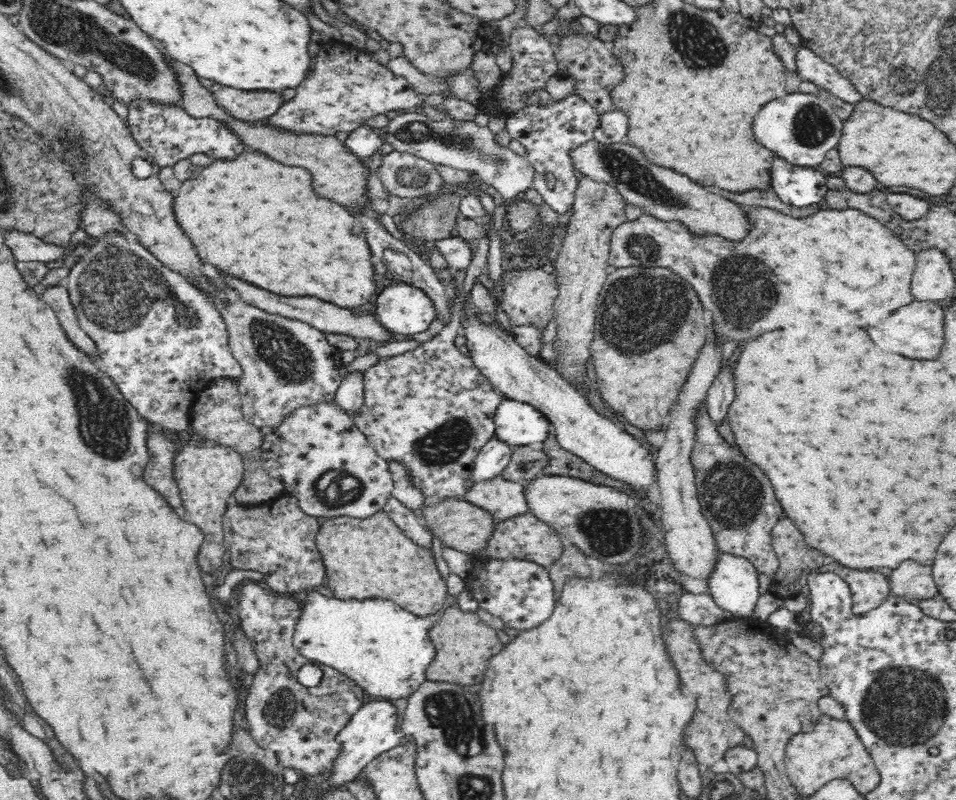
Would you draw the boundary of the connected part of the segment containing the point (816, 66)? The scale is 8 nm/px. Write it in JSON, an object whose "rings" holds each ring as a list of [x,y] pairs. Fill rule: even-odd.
{"rings":[[[802,45],[795,50],[797,70],[803,80],[826,89],[830,94],[844,102],[855,105],[863,101],[864,98],[858,89],[834,66],[818,58],[808,48],[803,48]]]}

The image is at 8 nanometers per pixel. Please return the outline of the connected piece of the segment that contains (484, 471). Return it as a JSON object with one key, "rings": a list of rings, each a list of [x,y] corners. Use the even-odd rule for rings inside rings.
{"rings":[[[495,432],[478,450],[474,466],[474,481],[482,481],[501,475],[512,454],[512,446]]]}

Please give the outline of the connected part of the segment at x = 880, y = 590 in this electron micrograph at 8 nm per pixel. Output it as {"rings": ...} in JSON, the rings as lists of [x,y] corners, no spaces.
{"rings":[[[830,556],[826,557],[824,563],[832,564],[824,564],[822,570],[838,572],[842,574],[842,578],[846,578],[853,598],[853,614],[866,614],[881,606],[889,598],[888,578],[884,574],[870,570],[852,570],[834,561]]]}

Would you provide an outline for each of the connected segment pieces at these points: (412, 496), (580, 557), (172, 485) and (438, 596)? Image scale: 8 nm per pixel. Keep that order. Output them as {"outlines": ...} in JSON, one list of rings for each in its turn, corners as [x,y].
{"outlines":[[[[388,459],[387,466],[393,481],[391,496],[419,514],[431,502],[414,482],[414,477],[406,469],[406,464],[394,459]]],[[[573,543],[570,546],[562,547],[562,552],[560,552],[558,558],[545,569],[548,577],[552,580],[556,598],[562,590],[562,584],[566,577],[572,574],[590,574],[587,554]]],[[[150,434],[148,438],[148,452],[150,462],[144,470],[144,480],[164,496],[170,508],[185,518],[186,509],[182,508],[181,493],[173,478],[173,459],[176,452],[170,439],[162,437],[162,434]]],[[[382,508],[370,514],[368,518],[352,516],[329,518],[319,526],[316,542],[324,557],[324,574],[328,577],[329,588],[338,599],[386,598],[414,614],[441,612],[446,606],[448,596],[446,580],[436,567],[432,549],[410,540]]]]}

